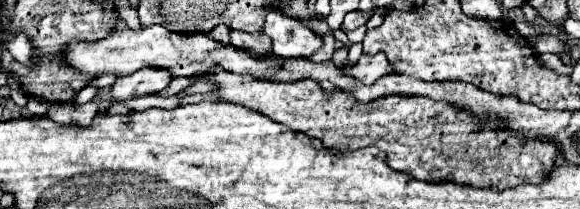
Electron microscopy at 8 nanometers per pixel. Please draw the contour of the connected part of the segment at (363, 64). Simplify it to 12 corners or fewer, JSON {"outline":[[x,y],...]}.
{"outline":[[386,54],[360,56],[346,74],[364,84],[392,74]]}

